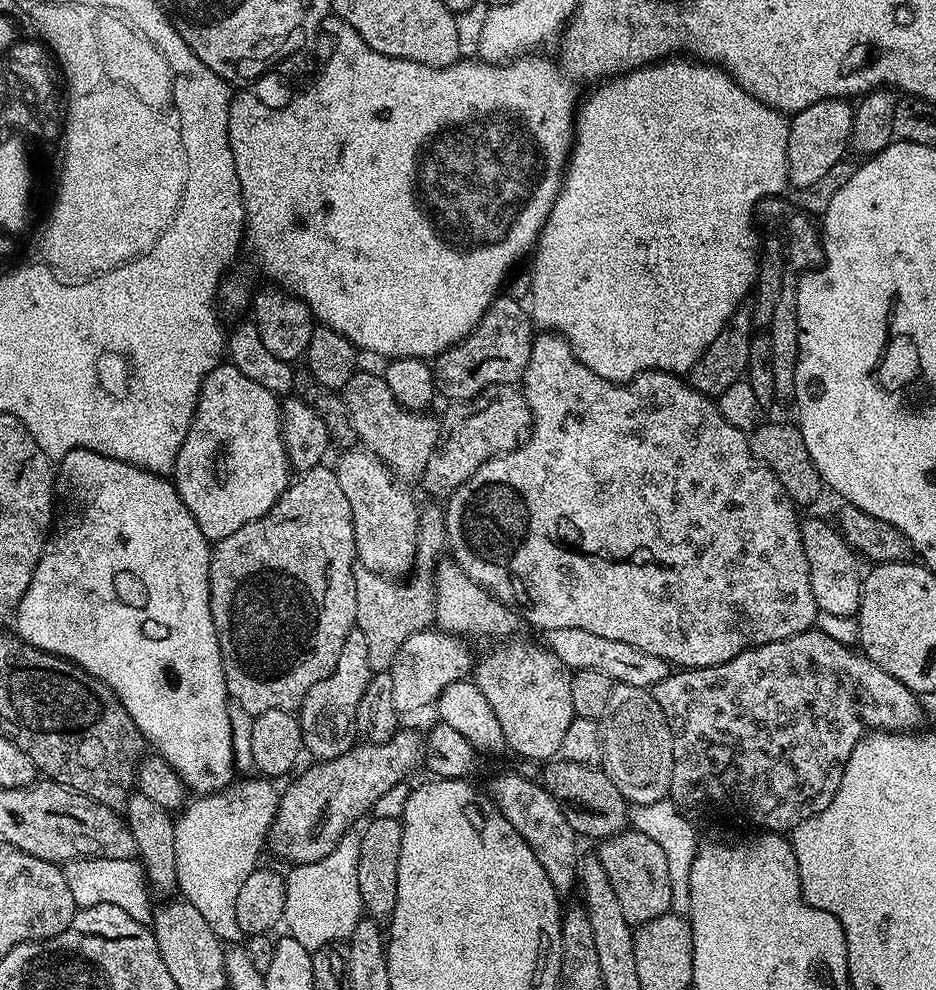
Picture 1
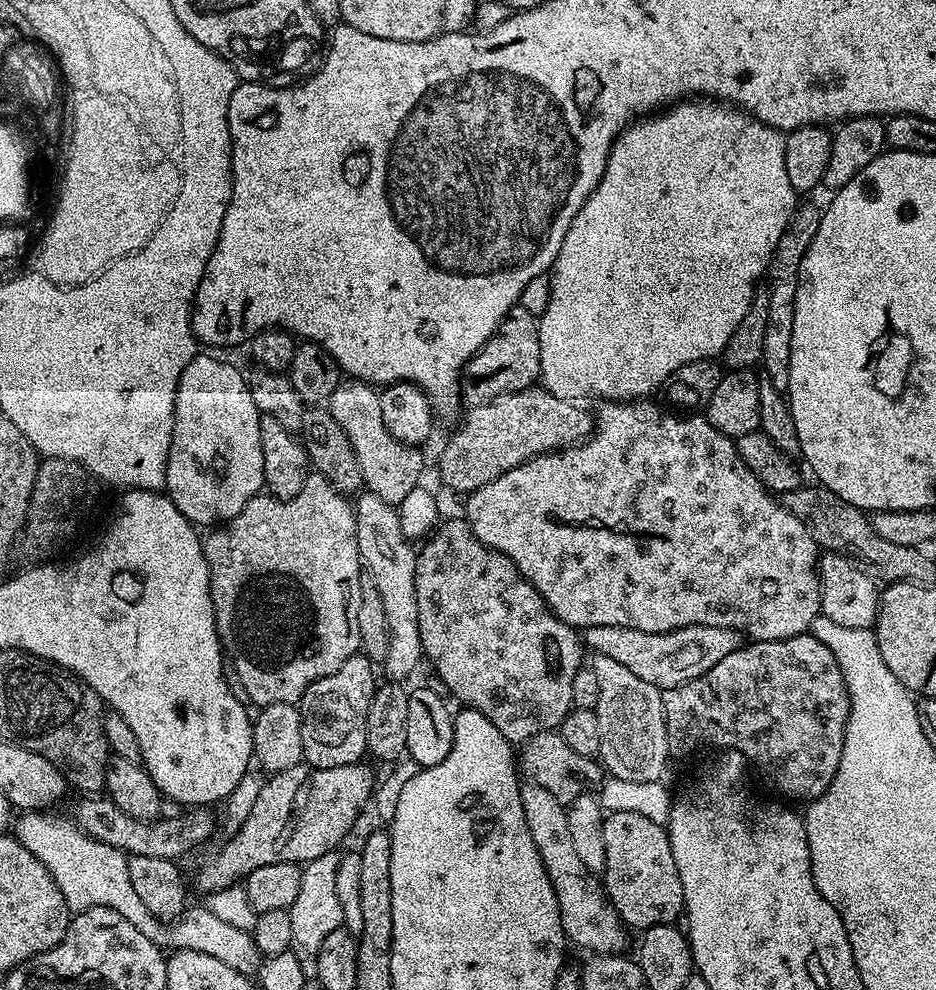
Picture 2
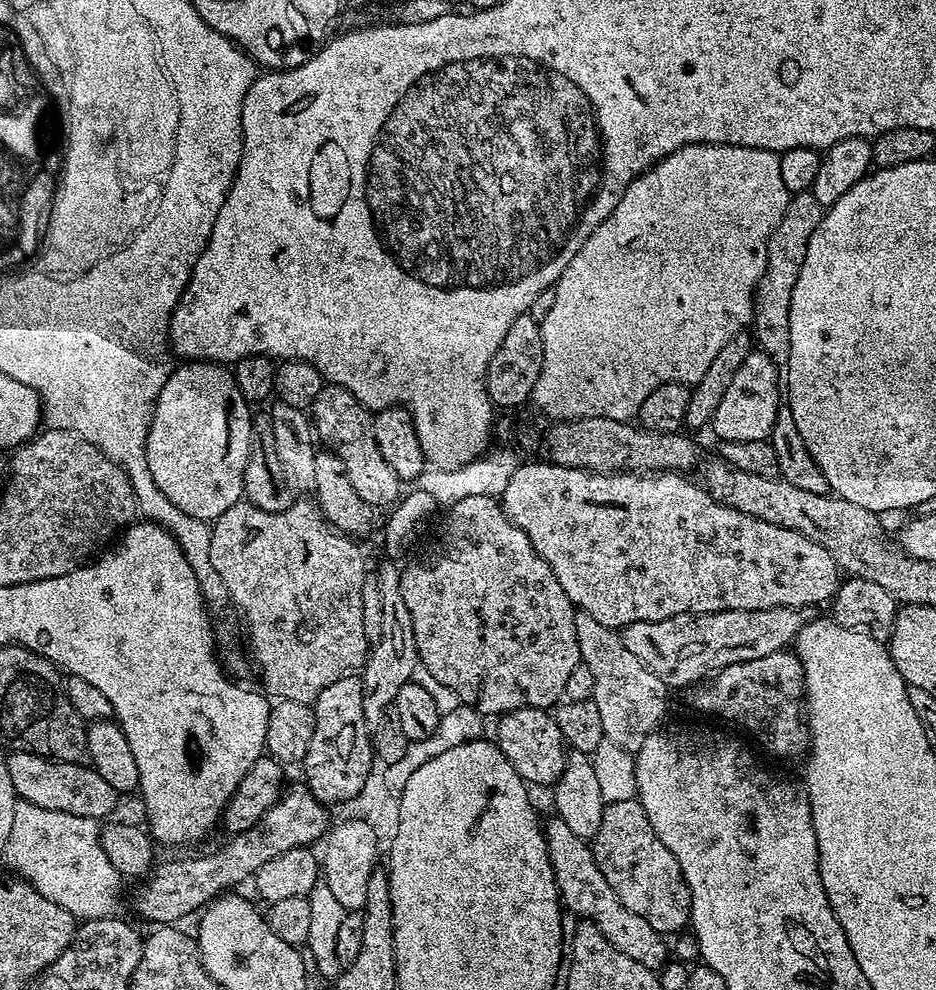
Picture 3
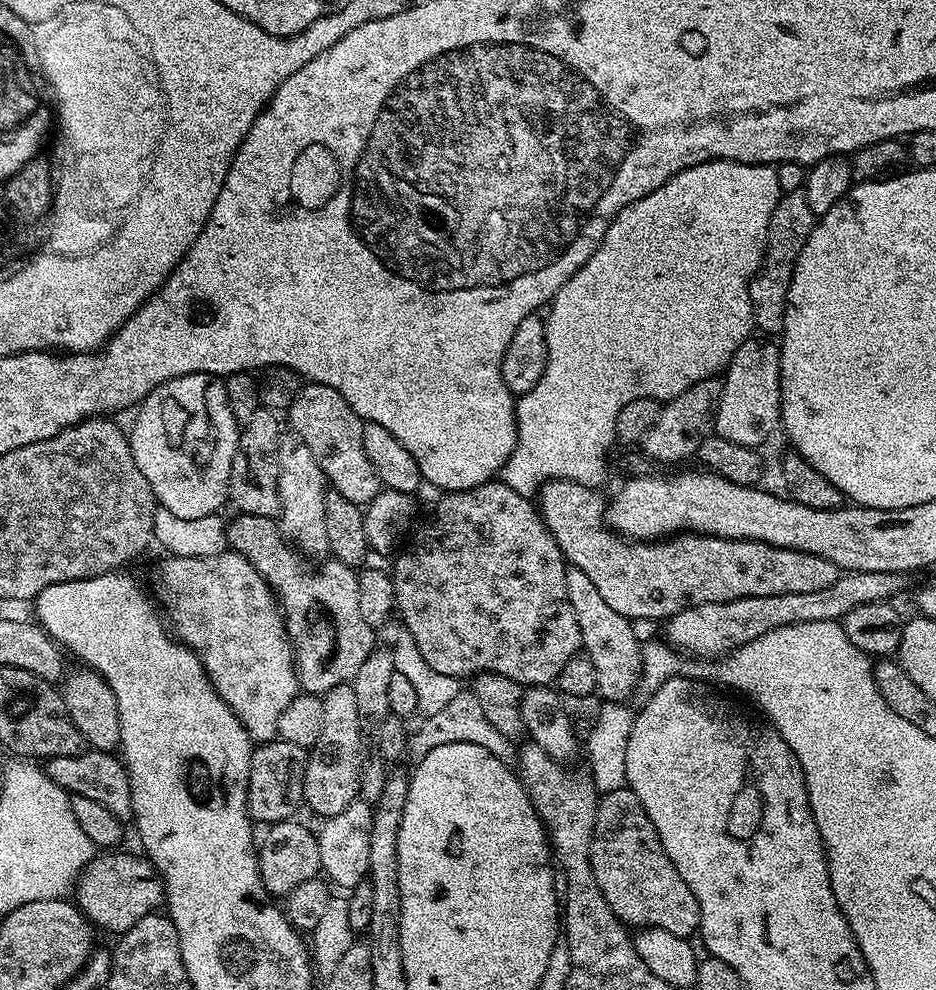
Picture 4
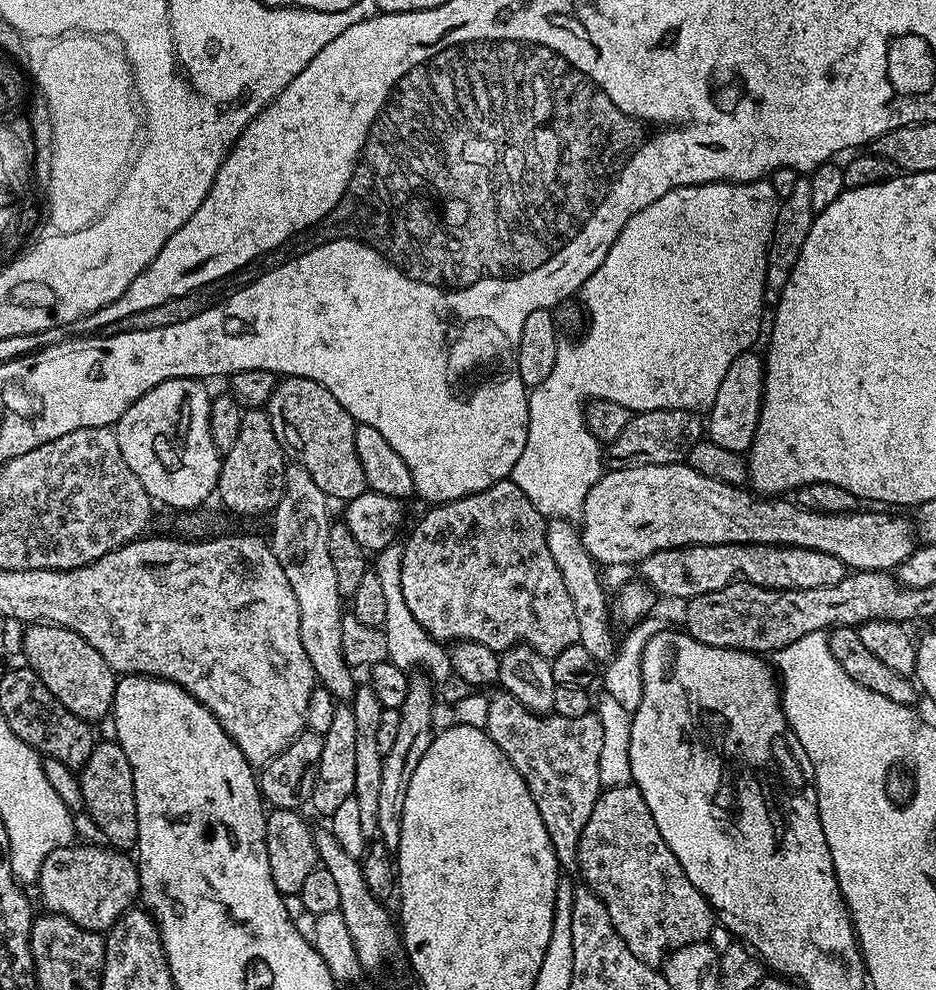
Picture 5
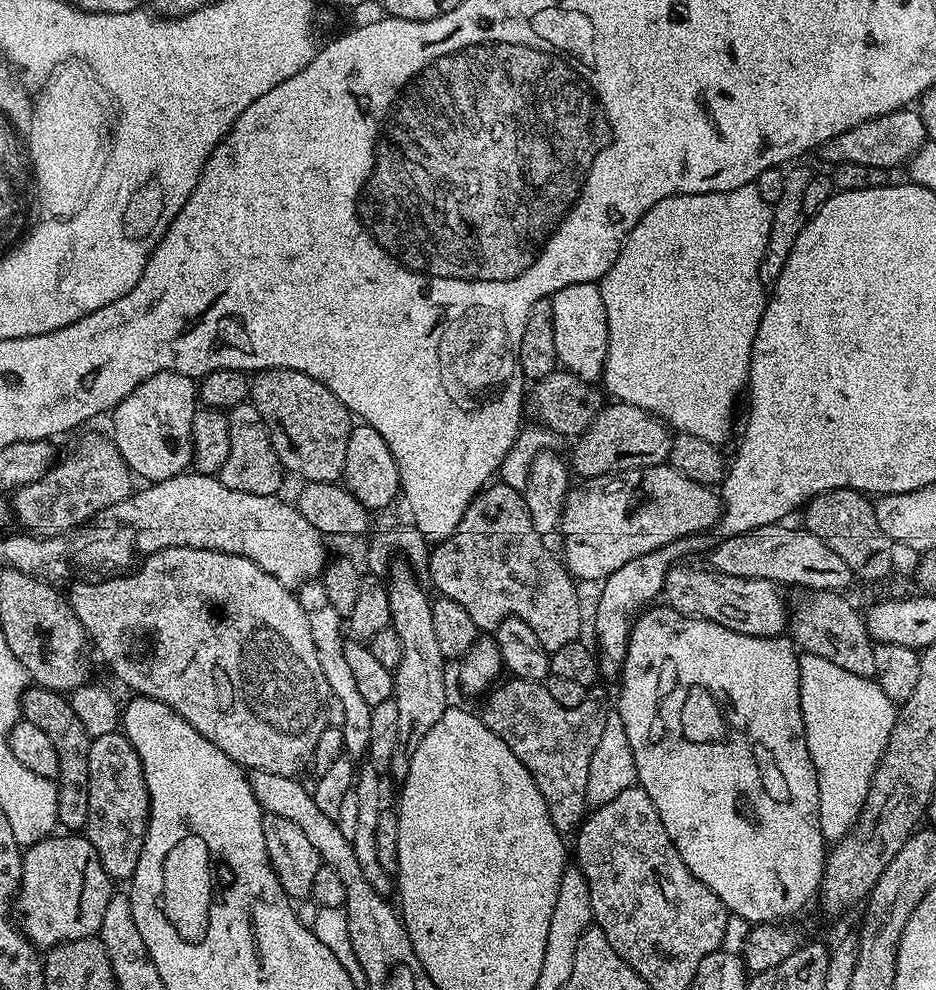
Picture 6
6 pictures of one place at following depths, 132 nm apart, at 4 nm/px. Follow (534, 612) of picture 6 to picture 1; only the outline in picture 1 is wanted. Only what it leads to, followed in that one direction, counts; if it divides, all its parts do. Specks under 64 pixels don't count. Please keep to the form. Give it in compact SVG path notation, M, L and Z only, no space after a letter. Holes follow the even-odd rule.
M454 562L437 563L434 569L436 581L436 619L435 627L441 632L461 638L468 636L496 636L508 632L515 626L518 616L509 605L497 600L485 588L478 586ZM516 640L509 648L496 648L474 664L474 682L502 726L504 743L525 761L548 762L559 753L570 722L576 719L570 699L572 669L543 643Z

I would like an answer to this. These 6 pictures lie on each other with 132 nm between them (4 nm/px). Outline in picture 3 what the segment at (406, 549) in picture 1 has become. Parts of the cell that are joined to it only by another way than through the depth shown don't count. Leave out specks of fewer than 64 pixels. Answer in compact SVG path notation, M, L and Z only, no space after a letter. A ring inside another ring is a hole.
M384 564L380 568L380 577L375 577L374 587L382 594L382 630L380 636L371 645L368 659L359 673L362 682L362 710L370 726L380 723L386 710L395 705L398 690L412 679L414 668L418 664L416 643L414 642L414 622L410 622L410 610L402 598L400 568L397 565Z

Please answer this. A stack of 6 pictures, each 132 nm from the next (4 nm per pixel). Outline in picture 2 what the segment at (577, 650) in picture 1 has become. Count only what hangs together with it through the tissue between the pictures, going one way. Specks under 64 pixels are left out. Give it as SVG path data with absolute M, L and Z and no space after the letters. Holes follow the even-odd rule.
M600 626L590 627L583 631L583 643L592 648L592 652L597 655L612 658L616 662L622 662L630 674L638 674L642 682L650 682L650 686L658 689L673 688L682 686L718 666L726 654L734 654L734 650L742 647L741 633L732 628L719 628L718 626L686 626L685 628L675 628L669 632L647 632L646 630L634 630L626 626Z

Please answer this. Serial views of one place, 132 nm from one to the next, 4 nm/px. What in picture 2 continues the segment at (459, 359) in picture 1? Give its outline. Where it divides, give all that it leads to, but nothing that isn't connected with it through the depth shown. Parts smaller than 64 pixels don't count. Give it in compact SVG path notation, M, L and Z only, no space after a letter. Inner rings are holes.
M525 306L511 308L508 317L498 326L494 335L484 343L466 362L463 372L460 373L459 395L464 396L465 405L485 404L506 394L514 394L518 390L533 387L540 378L540 326L537 313L531 312Z

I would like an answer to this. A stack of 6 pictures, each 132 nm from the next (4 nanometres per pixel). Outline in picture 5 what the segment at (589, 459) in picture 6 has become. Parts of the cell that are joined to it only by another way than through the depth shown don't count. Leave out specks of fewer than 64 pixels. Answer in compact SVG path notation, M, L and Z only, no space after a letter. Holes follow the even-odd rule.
M681 408L638 412L630 422L626 422L626 430L622 430L622 434L618 434L614 443L608 446L608 452L611 463L616 466L679 464L687 461L688 451L702 439L705 432L705 421L695 412L687 412Z

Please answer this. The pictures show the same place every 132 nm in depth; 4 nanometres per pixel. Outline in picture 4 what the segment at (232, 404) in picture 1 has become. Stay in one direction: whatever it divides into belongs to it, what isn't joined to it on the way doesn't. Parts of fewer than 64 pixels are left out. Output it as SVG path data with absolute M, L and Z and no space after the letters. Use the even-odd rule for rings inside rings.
M205 372L174 376L162 382L135 409L136 421L128 436L128 445L142 470L142 478L150 482L150 490L161 508L178 514L178 518L206 518L217 515L228 500L228 483L236 447L240 445L240 428L230 410L223 379Z

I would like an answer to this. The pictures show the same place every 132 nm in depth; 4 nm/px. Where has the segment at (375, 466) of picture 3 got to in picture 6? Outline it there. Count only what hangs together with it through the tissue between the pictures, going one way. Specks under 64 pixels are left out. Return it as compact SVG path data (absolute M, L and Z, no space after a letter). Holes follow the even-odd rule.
M268 368L250 380L250 403L259 410L268 427L274 450L285 473L301 476L313 484L339 481L346 466L346 442L354 427L347 406L338 402L322 382L289 368Z

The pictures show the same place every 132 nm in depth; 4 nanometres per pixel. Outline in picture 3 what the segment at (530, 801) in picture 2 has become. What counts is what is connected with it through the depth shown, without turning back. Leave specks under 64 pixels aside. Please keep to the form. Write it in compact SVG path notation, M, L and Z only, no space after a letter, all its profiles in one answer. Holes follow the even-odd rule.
M549 816L549 820L543 821L542 827L544 841L550 854L550 866L554 870L556 889L560 892L561 905L567 911L569 908L574 915L580 916L576 918L581 921L598 926L598 930L602 930L610 946L622 950L626 958L634 958L634 962L642 962L642 966L653 970L663 968L670 960L668 944L664 941L667 939L661 932L654 930L654 926L650 926L646 918L622 906L618 894L610 890L610 882L606 882L606 878L602 878L602 870L598 870L591 843L578 838L578 834L574 834L574 830L570 830L570 826L566 826L566 822L562 822L560 816Z

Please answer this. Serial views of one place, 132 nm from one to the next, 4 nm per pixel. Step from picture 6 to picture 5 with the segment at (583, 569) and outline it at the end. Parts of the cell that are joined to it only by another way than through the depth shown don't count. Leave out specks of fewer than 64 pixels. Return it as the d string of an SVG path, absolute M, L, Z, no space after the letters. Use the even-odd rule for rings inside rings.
M686 462L679 464L634 464L631 466L616 466L611 469L613 472L604 472L594 482L590 494L586 494L586 506L582 523L579 525L580 537L586 546L586 550L596 560L597 565L604 564L632 564L639 565L641 560L650 558L650 554L670 550L671 548L686 548L694 544L776 544L779 548L805 548L806 550L822 550L822 554L834 554L838 562L844 564L845 569L858 572L886 572L895 570L900 563L918 547L918 528L904 516L895 516L892 510L876 510L880 512L860 512L853 510L850 512L816 512L813 508L804 508L788 498L765 498L747 487L726 486L726 482L714 482L714 478L706 478L706 474L698 474Z

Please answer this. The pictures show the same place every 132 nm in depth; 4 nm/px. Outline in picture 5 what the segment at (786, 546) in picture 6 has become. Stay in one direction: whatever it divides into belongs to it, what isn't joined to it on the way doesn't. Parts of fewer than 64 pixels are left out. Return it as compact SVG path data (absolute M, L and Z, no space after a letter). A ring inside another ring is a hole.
M694 544L686 548L671 548L670 550L662 550L650 554L650 558L641 560L638 565L638 571L641 572L643 583L647 584L649 588L655 593L657 597L669 596L672 600L680 600L679 602L687 602L701 596L702 594L710 594L714 590L722 590L726 586L737 583L738 578L745 584L757 584L763 588L821 588L822 586L834 586L843 582L846 569L842 562L838 562L838 558L834 558L834 554L822 554L822 550L806 550L805 548L779 548L776 544Z

